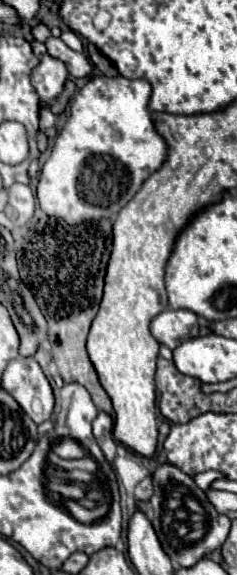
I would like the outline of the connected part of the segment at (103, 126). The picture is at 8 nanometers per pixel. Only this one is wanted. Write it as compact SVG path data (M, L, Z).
M95 75L87 81L87 85L75 95L71 103L71 115L57 135L51 155L39 175L37 197L41 209L47 215L61 217L71 225L103 217L113 219L133 199L141 183L149 177L147 165L161 165L167 155L167 145L151 123L151 115L147 109L149 97L151 85L145 79Z

